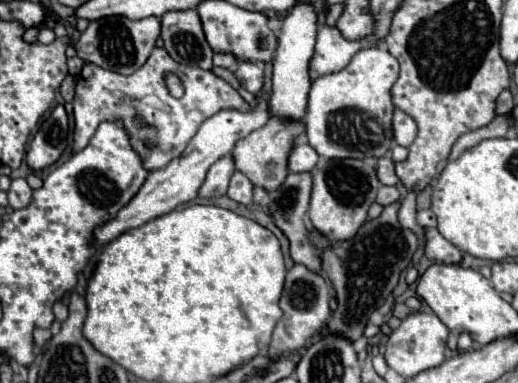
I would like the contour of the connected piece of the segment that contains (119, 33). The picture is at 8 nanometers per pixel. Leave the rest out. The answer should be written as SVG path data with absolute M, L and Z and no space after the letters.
M107 17L107 19L91 21L89 27L81 33L79 41L75 43L75 49L77 49L77 55L87 63L95 63L103 69L109 69L121 75L131 75L147 61L159 37L159 29L161 29L161 23L157 17L147 17L141 21L129 21L125 17Z

